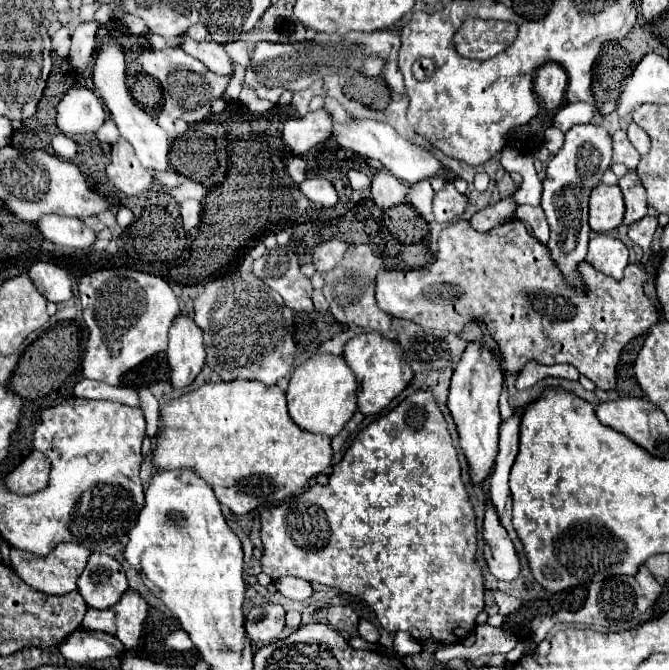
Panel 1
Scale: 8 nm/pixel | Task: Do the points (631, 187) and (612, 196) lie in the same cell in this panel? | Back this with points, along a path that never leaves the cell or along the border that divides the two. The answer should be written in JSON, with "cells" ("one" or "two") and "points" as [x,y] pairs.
{"cells":"two","points":[[617,185],[620,186],[620,188],[622,189],[622,194],[624,197],[626,207],[623,223]]}

